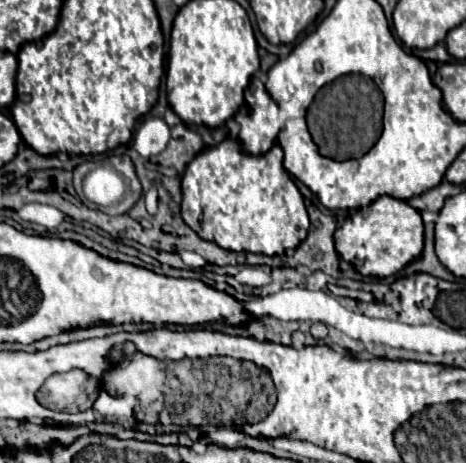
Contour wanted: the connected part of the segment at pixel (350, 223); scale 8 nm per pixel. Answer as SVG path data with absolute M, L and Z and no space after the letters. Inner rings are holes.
M379 196L371 206L351 212L335 230L337 254L363 276L387 278L403 270L423 250L423 220L421 214L405 200Z

